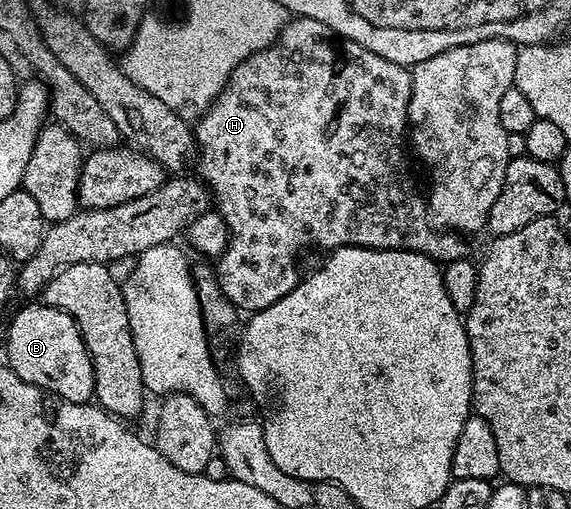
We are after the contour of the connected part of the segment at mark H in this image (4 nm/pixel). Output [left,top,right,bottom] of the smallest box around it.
[193,17,467,315]

